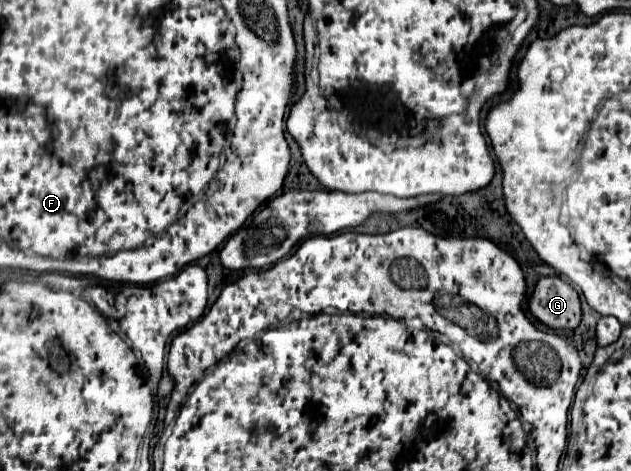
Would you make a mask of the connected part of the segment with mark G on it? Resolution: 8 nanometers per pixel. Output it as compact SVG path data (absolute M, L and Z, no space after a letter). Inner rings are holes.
M559 277L539 279L529 311L551 329L575 329L581 323L579 295Z

